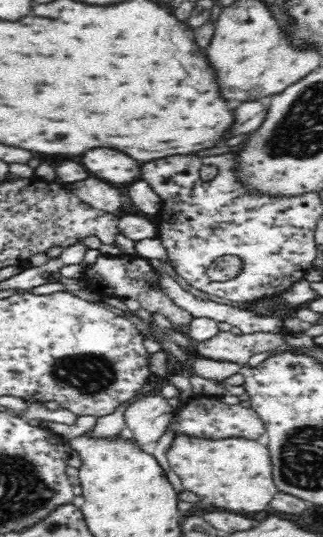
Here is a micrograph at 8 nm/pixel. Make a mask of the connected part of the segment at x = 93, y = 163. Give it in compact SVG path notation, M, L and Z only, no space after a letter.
M93 149L81 161L95 177L109 183L129 183L141 173L141 165L135 159L113 149Z

